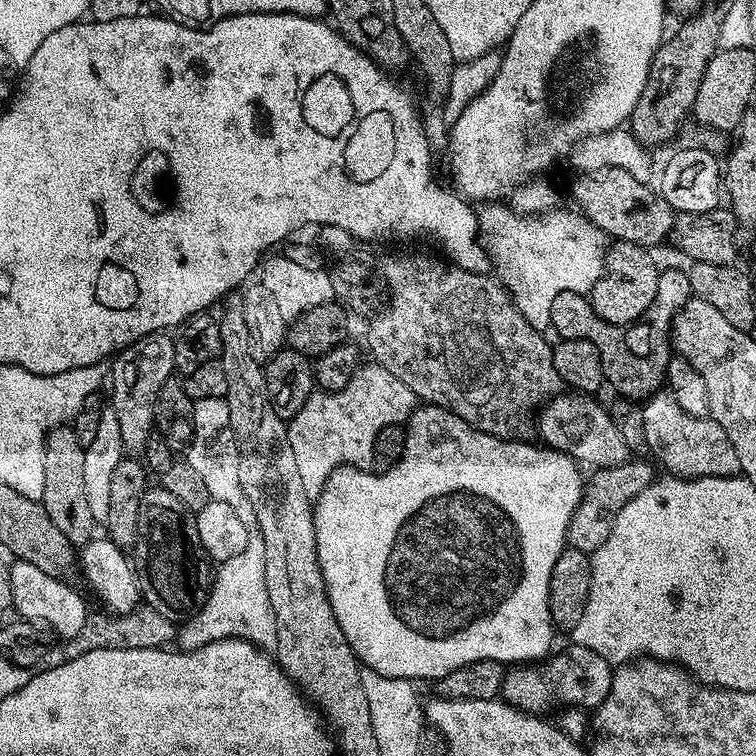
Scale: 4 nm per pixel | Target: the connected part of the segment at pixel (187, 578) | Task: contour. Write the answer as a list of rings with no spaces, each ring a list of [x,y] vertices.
[[[162,486],[144,493],[142,512],[134,560],[138,565],[143,603],[168,620],[187,622],[206,606],[214,579],[214,564],[198,538],[196,517]]]

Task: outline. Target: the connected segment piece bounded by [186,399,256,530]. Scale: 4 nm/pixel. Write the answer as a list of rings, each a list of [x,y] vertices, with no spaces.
[[[227,399],[205,400],[202,406],[194,412],[194,426],[192,443],[186,449],[186,460],[198,470],[202,482],[210,490],[213,500],[221,500],[230,506],[242,518],[242,522],[249,530],[256,528],[254,506],[250,506],[250,498],[246,498],[246,490],[242,490],[242,478],[238,478],[240,469],[240,446],[236,442],[236,435],[230,422],[230,406]]]

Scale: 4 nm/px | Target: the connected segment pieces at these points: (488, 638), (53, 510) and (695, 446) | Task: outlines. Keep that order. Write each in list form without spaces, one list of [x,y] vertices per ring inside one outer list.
[[[435,402],[425,404],[428,405],[425,408],[424,405],[417,407],[408,419],[406,450],[397,464],[387,470],[369,470],[364,466],[336,468],[315,497],[312,521],[316,535],[316,561],[320,564],[324,589],[328,592],[328,601],[332,603],[334,618],[339,622],[342,634],[346,634],[346,642],[350,642],[361,665],[394,679],[437,682],[458,670],[458,666],[479,660],[497,660],[505,666],[528,666],[543,661],[553,651],[550,574],[554,574],[554,566],[568,544],[568,527],[574,518],[574,510],[584,497],[585,473],[580,473],[582,468],[576,459],[556,448],[539,443],[524,444],[528,442],[520,438],[491,436],[467,424],[449,408],[441,408]]]
[[[57,426],[48,431],[44,442],[44,485],[42,503],[46,514],[54,518],[54,526],[66,534],[73,546],[83,546],[93,539],[94,521],[90,514],[90,501],[86,499],[84,480],[84,449],[86,445],[78,442],[75,427]]]
[[[667,390],[655,392],[642,404],[642,427],[646,429],[648,452],[656,455],[655,463],[665,468],[665,473],[676,478],[697,480],[713,476],[741,475],[738,462],[738,450],[730,438],[726,438],[726,430],[718,426],[718,422],[708,416],[694,418],[694,414],[686,414],[678,404],[678,398]]]

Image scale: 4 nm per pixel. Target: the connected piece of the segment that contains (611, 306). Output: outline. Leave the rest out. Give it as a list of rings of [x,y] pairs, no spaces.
[[[629,240],[615,241],[607,249],[604,258],[604,272],[590,293],[593,310],[606,322],[631,326],[649,311],[650,304],[644,300],[652,302],[657,299],[661,274],[661,269],[656,268],[655,262],[652,261],[652,255],[649,249]]]

